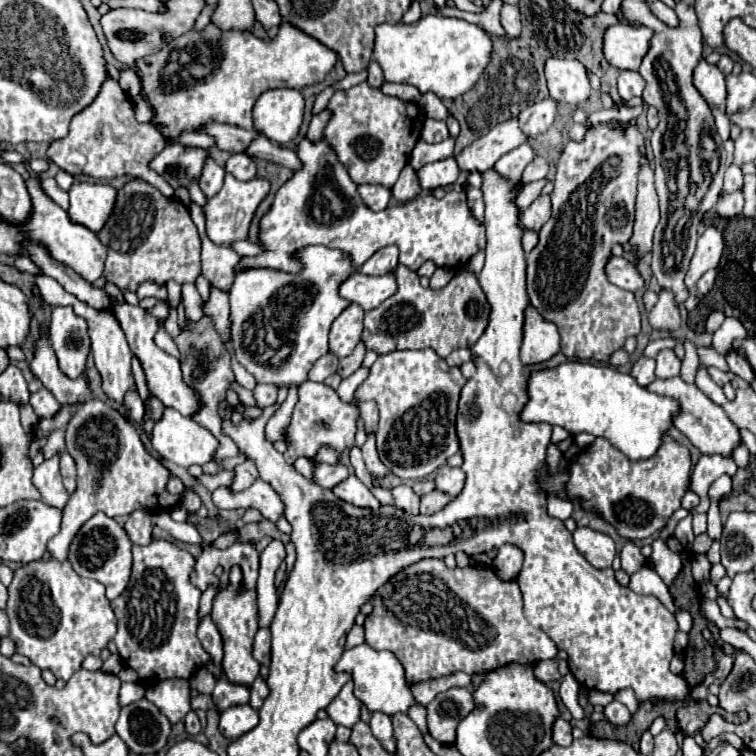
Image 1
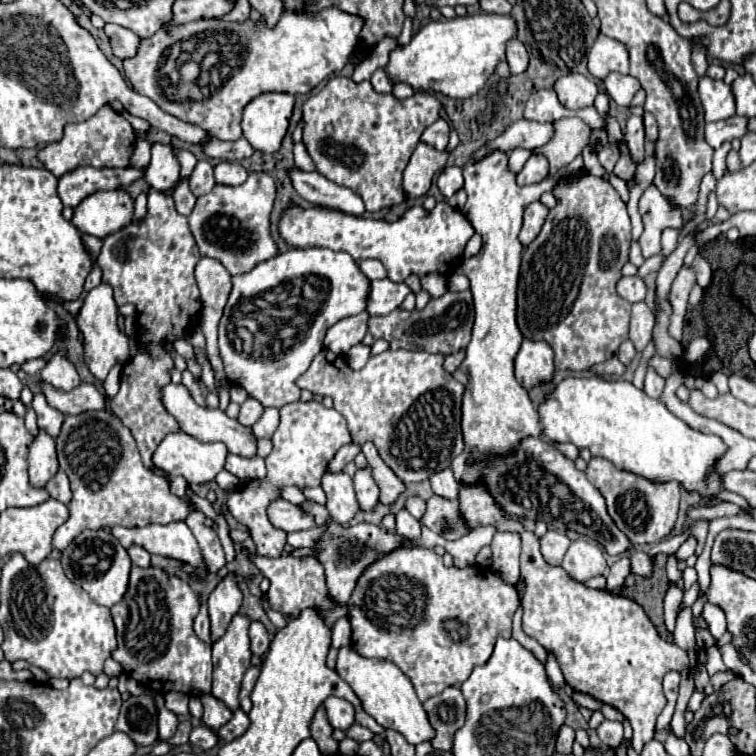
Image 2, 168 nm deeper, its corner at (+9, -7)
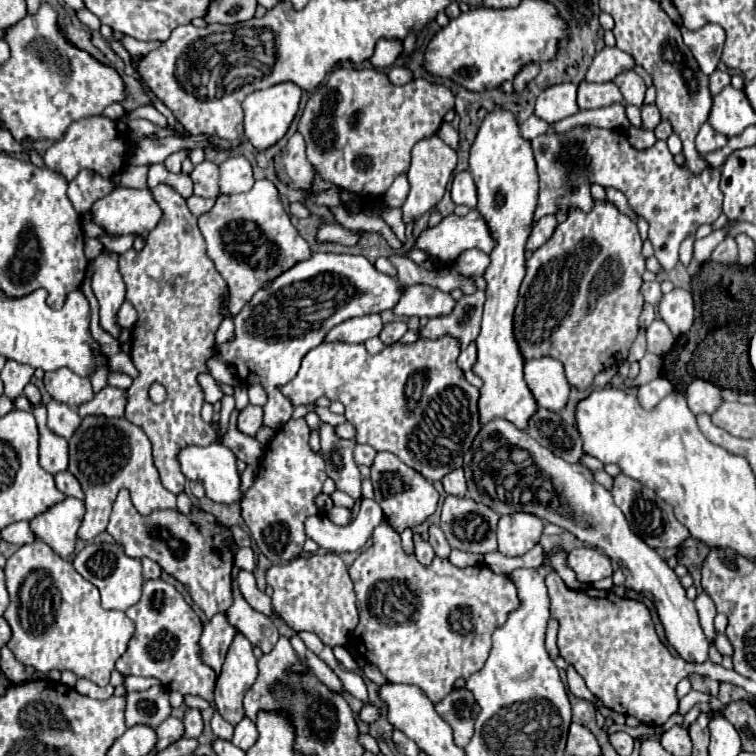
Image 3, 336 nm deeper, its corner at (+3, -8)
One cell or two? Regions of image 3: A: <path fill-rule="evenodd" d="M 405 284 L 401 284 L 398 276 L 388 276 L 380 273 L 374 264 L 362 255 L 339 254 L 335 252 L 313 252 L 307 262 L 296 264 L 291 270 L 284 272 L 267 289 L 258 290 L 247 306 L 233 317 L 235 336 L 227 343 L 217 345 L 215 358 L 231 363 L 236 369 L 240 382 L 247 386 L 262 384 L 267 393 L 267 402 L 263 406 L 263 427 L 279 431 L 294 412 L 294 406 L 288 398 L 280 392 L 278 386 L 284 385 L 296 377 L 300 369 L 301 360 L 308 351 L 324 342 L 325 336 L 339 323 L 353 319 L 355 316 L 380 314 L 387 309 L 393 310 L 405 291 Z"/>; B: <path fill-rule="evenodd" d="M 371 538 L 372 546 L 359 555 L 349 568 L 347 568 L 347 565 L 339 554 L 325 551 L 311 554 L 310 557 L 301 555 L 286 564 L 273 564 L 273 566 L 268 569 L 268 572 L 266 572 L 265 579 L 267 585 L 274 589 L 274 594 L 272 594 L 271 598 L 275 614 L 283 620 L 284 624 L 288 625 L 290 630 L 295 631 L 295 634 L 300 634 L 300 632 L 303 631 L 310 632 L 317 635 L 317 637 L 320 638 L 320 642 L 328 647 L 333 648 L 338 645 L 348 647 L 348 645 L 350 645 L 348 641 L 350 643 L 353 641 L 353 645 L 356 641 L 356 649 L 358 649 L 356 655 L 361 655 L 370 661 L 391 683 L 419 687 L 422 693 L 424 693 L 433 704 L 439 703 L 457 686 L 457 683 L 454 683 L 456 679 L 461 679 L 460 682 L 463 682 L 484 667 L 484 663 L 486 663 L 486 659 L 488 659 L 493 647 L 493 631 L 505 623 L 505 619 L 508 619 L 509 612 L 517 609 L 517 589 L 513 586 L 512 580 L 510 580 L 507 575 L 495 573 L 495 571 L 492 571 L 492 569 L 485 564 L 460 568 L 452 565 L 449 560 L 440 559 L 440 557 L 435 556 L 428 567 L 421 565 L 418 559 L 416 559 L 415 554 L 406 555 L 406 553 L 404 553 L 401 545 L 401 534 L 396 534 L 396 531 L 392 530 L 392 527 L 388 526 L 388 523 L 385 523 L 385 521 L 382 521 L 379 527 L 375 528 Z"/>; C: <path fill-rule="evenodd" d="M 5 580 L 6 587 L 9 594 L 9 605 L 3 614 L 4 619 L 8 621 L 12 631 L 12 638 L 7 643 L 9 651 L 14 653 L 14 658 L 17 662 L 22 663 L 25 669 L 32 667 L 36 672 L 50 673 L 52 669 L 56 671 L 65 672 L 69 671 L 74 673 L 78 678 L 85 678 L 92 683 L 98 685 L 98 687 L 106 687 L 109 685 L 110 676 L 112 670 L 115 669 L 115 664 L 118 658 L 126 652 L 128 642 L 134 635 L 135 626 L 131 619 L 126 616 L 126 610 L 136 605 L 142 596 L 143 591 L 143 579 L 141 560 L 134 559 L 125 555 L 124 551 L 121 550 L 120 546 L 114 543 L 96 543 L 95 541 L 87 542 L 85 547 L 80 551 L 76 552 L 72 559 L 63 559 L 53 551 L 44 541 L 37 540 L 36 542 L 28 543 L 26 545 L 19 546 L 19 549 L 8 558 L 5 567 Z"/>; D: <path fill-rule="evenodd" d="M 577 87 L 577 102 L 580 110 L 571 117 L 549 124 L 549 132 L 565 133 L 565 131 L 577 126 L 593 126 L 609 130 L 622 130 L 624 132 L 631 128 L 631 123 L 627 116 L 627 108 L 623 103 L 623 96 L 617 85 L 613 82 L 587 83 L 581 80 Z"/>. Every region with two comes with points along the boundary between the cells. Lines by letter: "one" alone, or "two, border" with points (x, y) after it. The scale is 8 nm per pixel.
A: one
B: two, border (349, 568), (348, 574), (358, 614), (358, 621), (352, 631), (352, 640)
C: two, border (72, 559), (73, 566), (97, 588), (101, 605), (106, 609), (125, 612)
D: two, border (622, 102), (614, 102), (600, 108), (582, 108), (580, 110)

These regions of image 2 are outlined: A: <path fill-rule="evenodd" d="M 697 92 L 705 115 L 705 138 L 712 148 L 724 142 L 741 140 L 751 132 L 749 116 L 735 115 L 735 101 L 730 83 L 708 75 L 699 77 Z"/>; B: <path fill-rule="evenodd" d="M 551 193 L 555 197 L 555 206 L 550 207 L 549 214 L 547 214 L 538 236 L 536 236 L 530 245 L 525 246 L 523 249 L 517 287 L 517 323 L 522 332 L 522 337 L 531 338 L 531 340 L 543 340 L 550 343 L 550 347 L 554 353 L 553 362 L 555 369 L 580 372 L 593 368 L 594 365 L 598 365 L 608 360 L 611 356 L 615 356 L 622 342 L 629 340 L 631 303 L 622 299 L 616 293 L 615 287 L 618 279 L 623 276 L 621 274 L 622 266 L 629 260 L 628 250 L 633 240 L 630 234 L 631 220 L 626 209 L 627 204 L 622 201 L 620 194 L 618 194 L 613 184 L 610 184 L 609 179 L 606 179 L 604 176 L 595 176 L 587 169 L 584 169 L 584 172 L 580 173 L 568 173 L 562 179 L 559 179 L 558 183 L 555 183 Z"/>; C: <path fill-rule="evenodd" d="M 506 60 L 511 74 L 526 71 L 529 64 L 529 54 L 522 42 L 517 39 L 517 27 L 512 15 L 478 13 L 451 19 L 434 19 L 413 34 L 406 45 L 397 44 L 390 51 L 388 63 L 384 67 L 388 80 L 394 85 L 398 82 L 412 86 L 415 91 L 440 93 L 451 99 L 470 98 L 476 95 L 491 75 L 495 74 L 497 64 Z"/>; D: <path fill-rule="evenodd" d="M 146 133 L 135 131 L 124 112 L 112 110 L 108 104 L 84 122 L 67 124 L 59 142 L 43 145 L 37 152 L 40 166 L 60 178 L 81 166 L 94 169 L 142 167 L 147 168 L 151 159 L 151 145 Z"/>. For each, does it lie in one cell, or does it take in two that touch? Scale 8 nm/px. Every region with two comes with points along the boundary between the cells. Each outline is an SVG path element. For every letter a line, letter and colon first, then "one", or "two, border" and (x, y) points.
A: two, border (734, 115), (719, 119), (705, 123)
B: one
C: two, border (516, 37), (513, 36), (504, 45), (505, 59)
D: two, border (135, 131), (135, 148), (130, 161), (131, 166)

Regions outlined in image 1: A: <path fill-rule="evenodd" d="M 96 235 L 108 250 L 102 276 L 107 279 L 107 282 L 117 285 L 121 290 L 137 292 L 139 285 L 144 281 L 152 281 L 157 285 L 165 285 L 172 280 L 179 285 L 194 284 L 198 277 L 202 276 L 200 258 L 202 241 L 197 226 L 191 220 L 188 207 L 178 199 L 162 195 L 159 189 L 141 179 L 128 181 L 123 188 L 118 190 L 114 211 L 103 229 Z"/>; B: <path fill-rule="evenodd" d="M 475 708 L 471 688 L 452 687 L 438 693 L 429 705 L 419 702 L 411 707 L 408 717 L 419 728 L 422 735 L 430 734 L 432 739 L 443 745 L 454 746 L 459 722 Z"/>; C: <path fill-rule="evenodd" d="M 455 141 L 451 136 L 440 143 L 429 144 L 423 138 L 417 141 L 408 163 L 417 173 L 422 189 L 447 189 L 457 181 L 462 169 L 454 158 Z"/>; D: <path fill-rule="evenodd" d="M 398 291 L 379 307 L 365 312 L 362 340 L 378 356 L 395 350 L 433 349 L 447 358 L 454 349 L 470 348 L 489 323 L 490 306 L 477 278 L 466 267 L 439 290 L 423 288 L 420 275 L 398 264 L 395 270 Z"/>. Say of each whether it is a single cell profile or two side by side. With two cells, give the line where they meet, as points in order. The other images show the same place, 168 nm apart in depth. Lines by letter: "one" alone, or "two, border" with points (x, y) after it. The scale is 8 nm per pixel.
A: one
B: two, border (426, 706), (425, 720), (428, 733)
C: two, border (453, 157), (448, 156), (440, 160), (427, 162), (415, 171)
D: one

